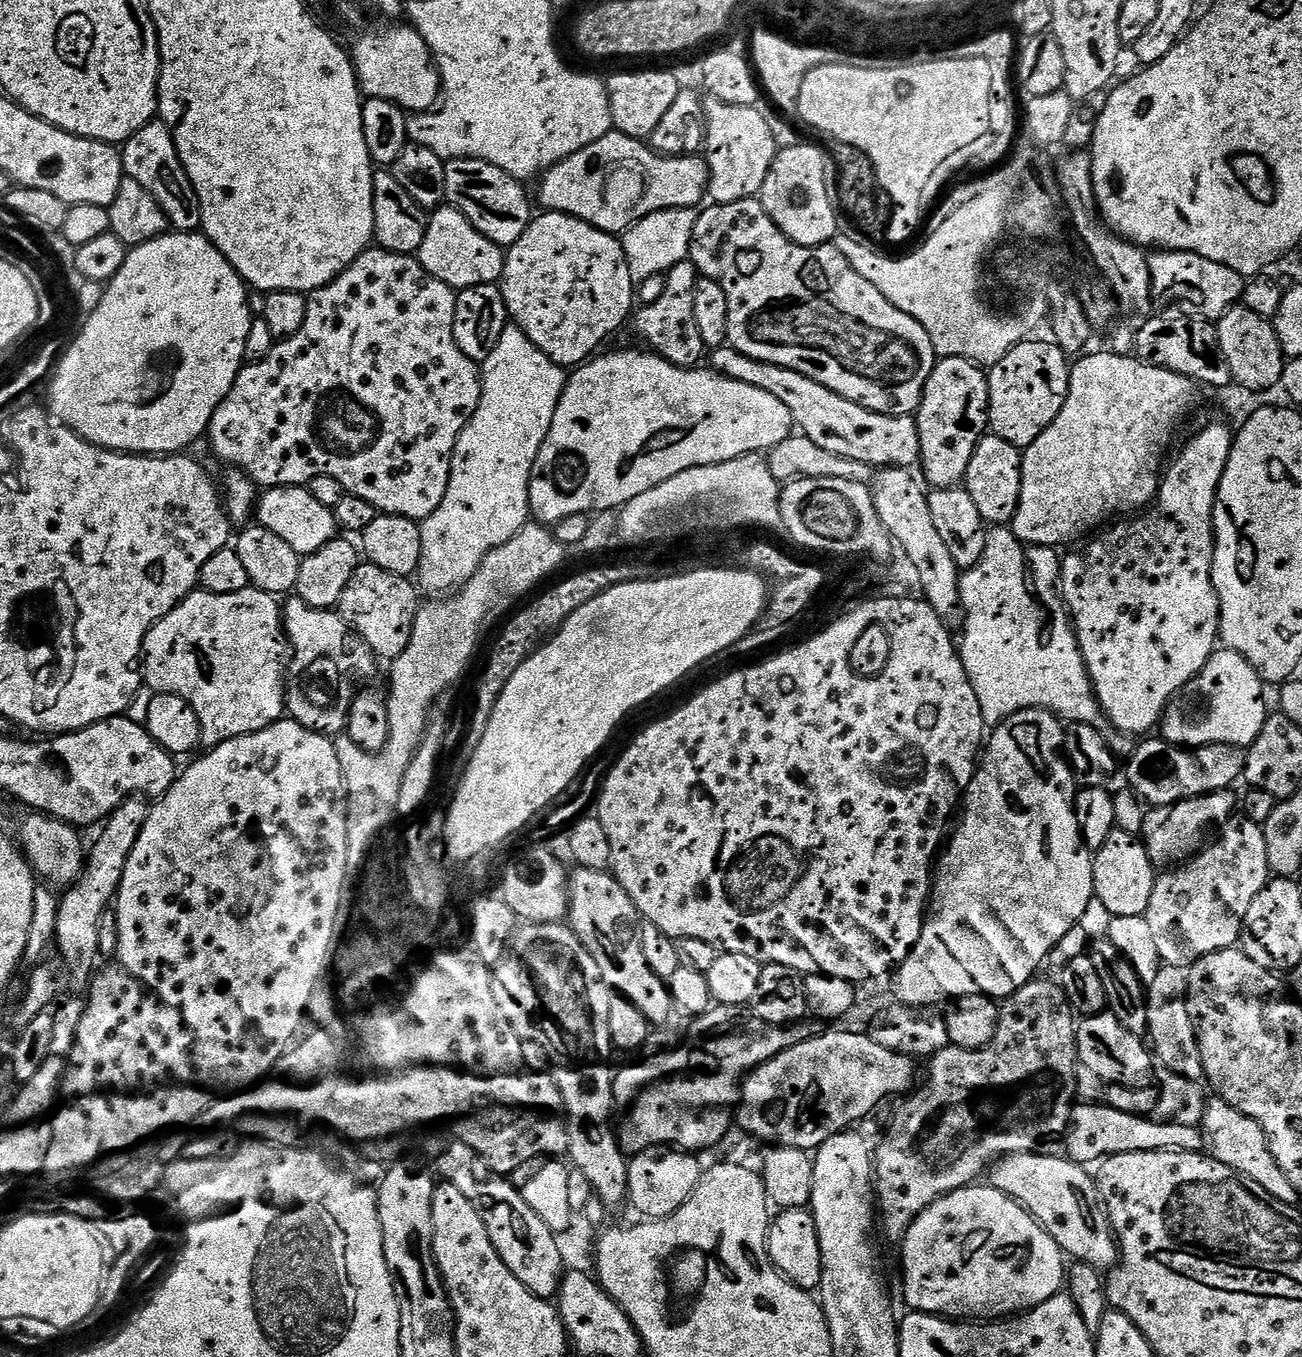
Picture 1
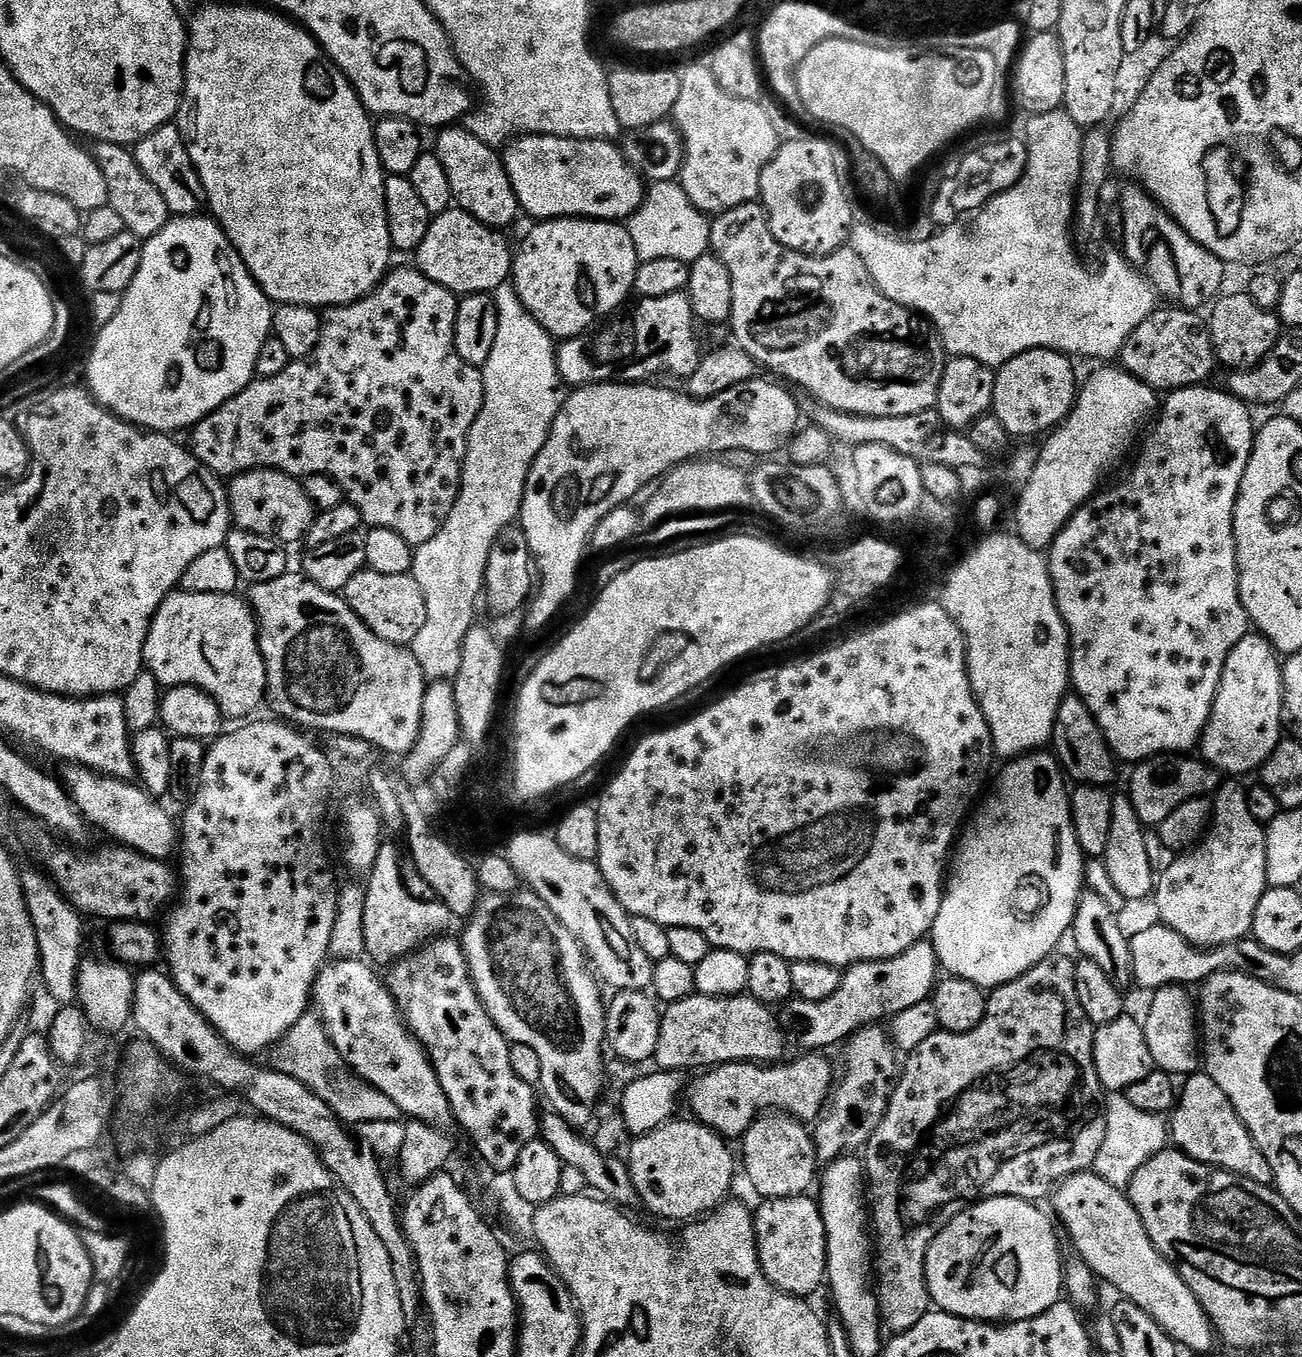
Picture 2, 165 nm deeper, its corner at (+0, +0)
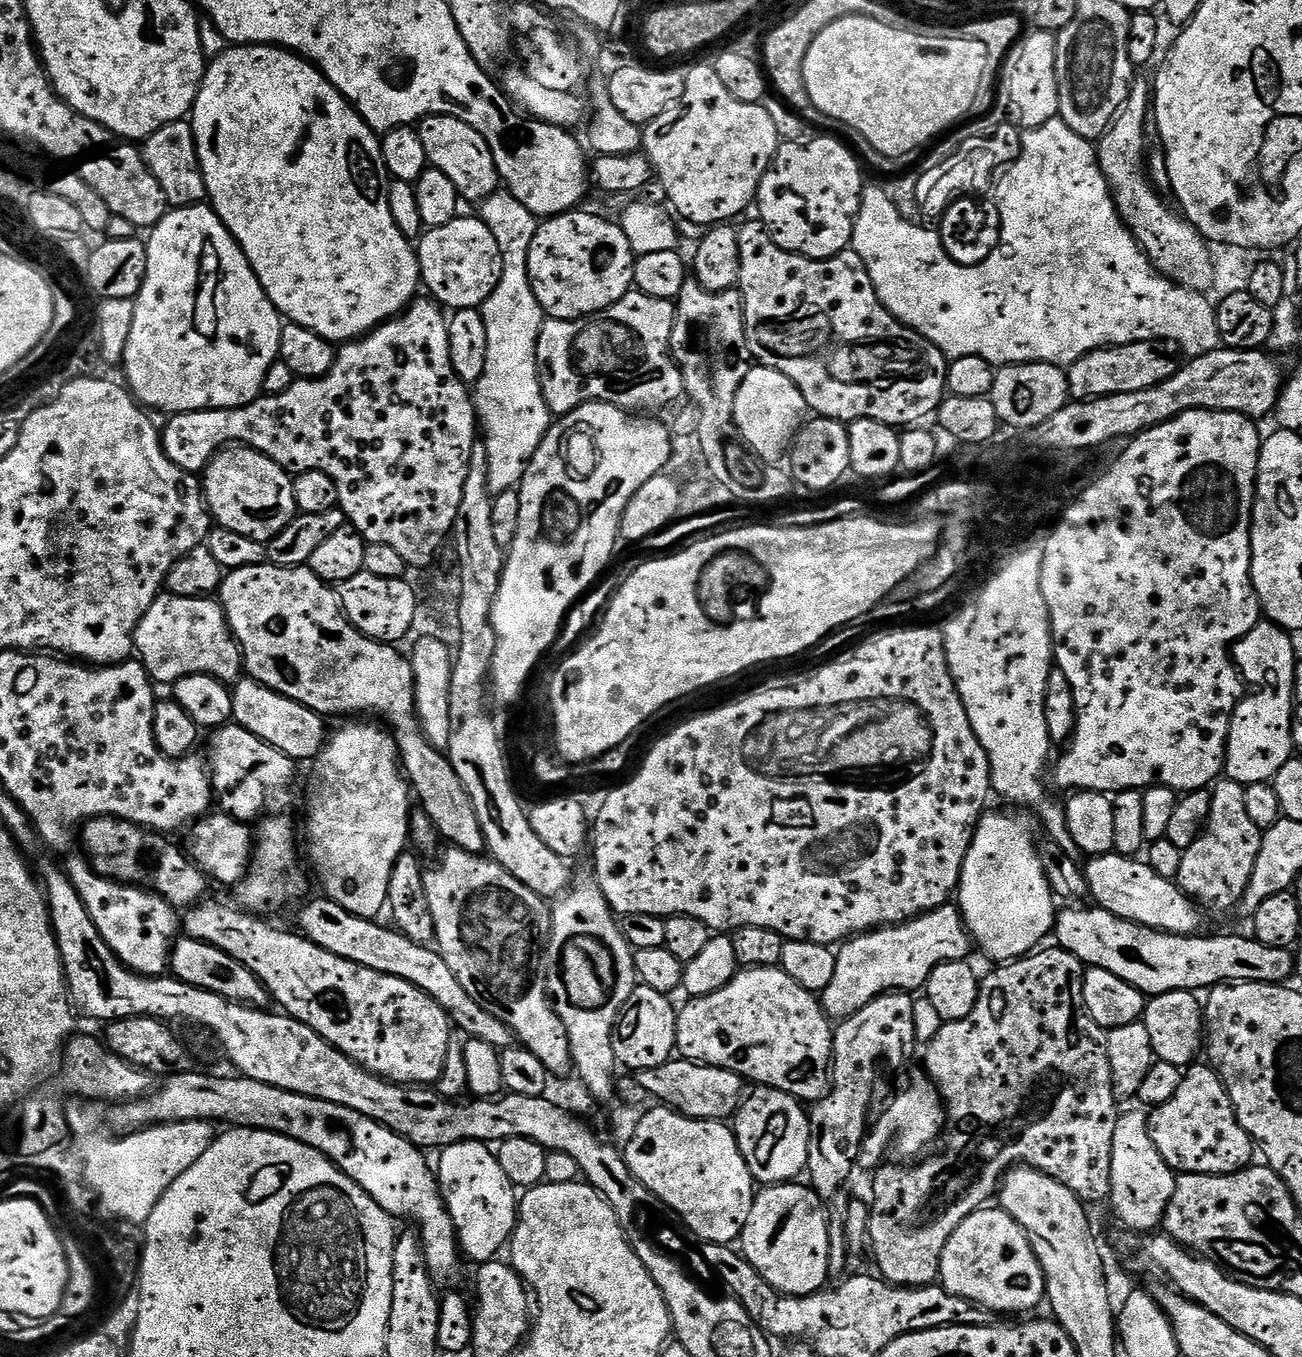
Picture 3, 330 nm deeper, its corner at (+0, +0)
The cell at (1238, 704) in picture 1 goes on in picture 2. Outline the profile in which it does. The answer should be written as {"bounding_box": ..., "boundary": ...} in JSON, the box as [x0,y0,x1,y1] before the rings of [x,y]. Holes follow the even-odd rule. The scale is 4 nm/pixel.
{"bounding_box":[1198,634,1282,778],"boundary":[[[1249,634],[1226,658],[1198,752],[1217,772],[1244,778],[1247,772],[1255,773],[1264,767],[1266,758],[1270,758],[1281,739],[1282,660],[1265,636]]]}

